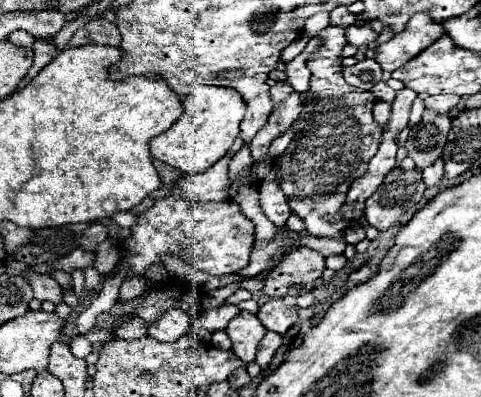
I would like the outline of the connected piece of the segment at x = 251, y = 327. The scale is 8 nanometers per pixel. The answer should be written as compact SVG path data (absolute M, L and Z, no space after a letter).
M241 311L227 325L227 335L233 341L233 353L243 363L255 361L259 341L263 339L265 333L267 329L263 327L263 323L253 313L247 313L247 311Z

